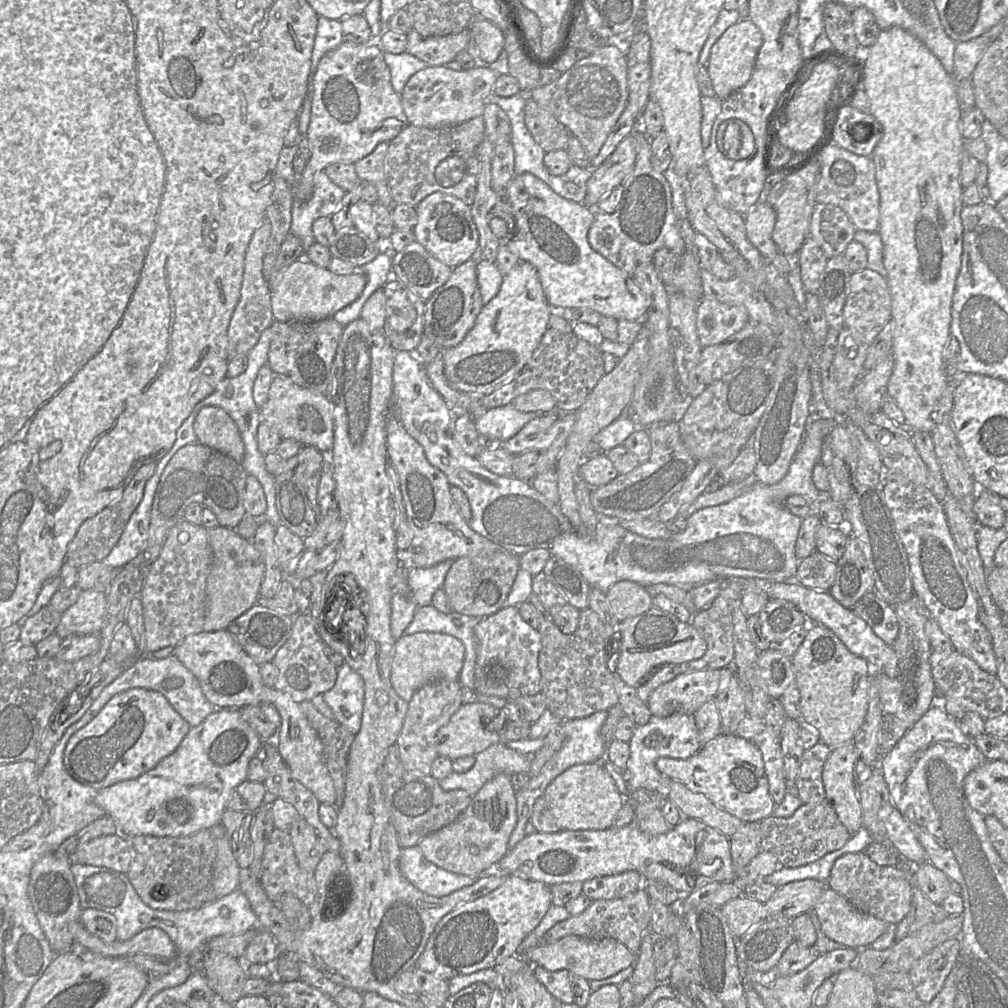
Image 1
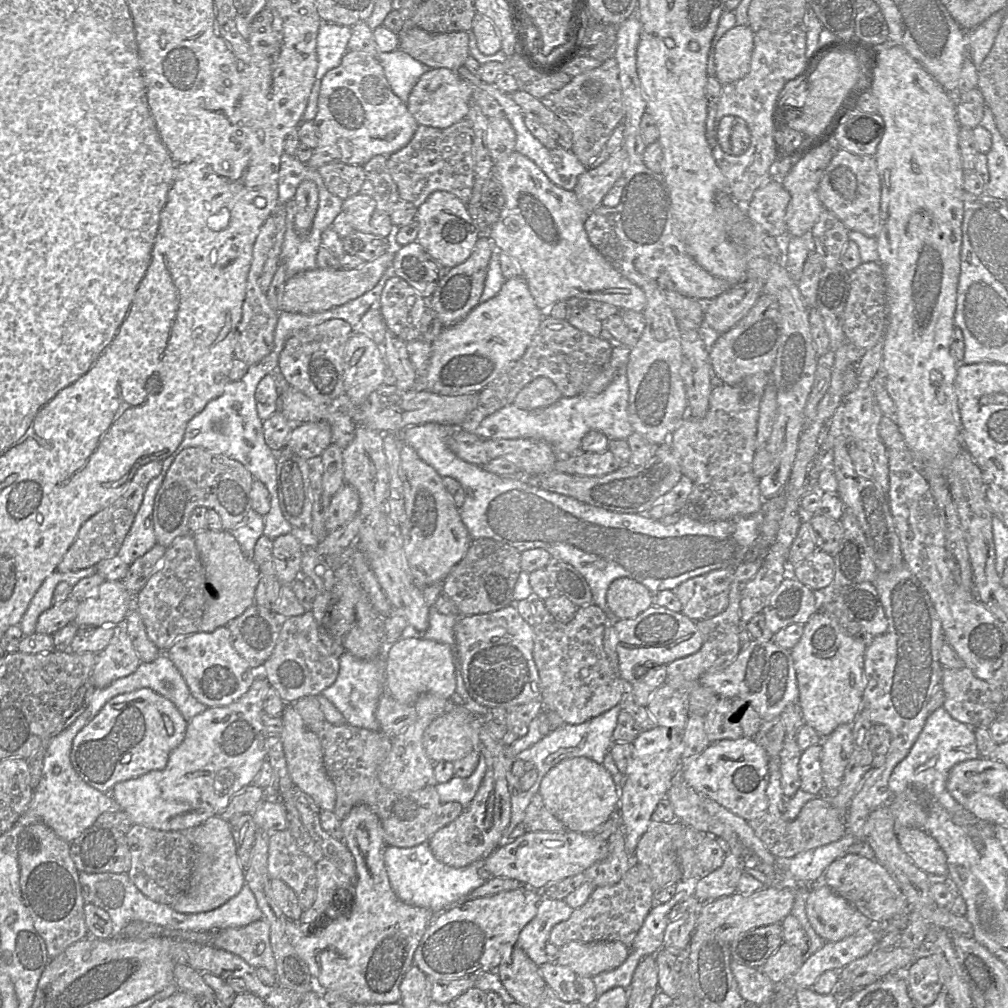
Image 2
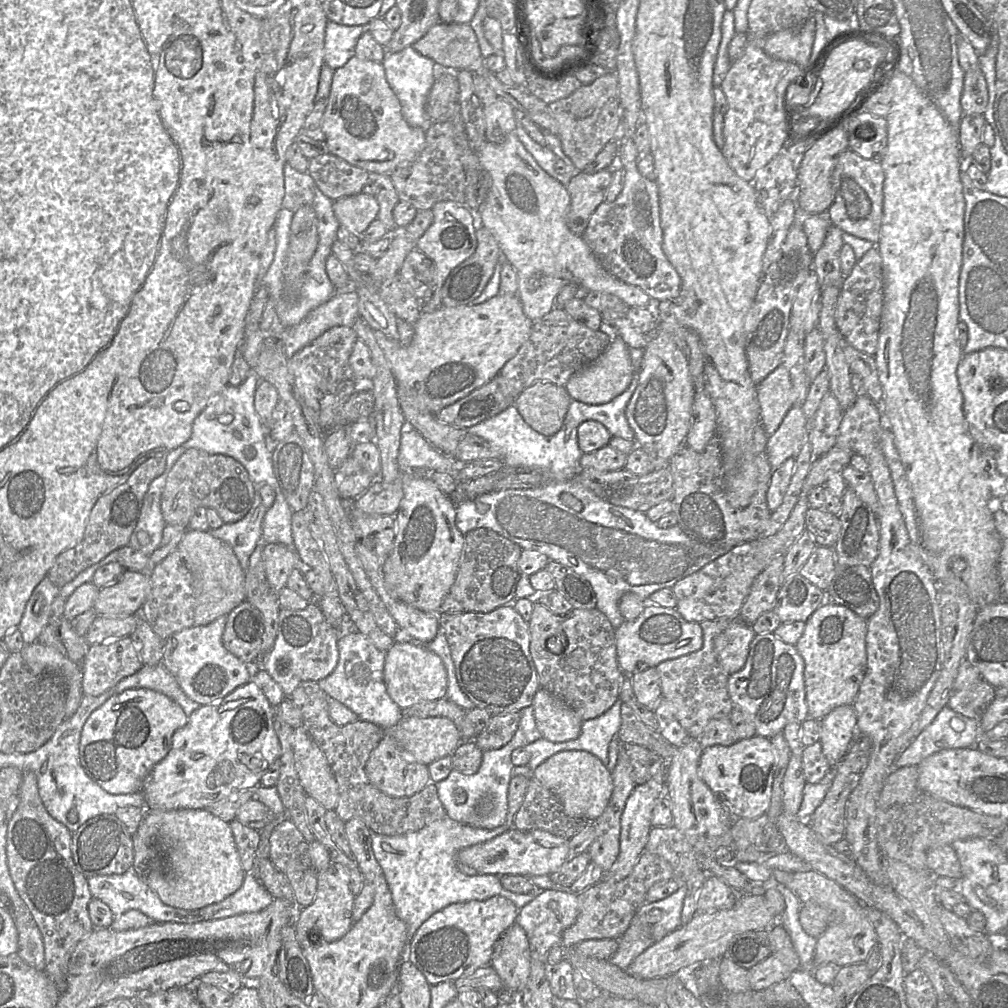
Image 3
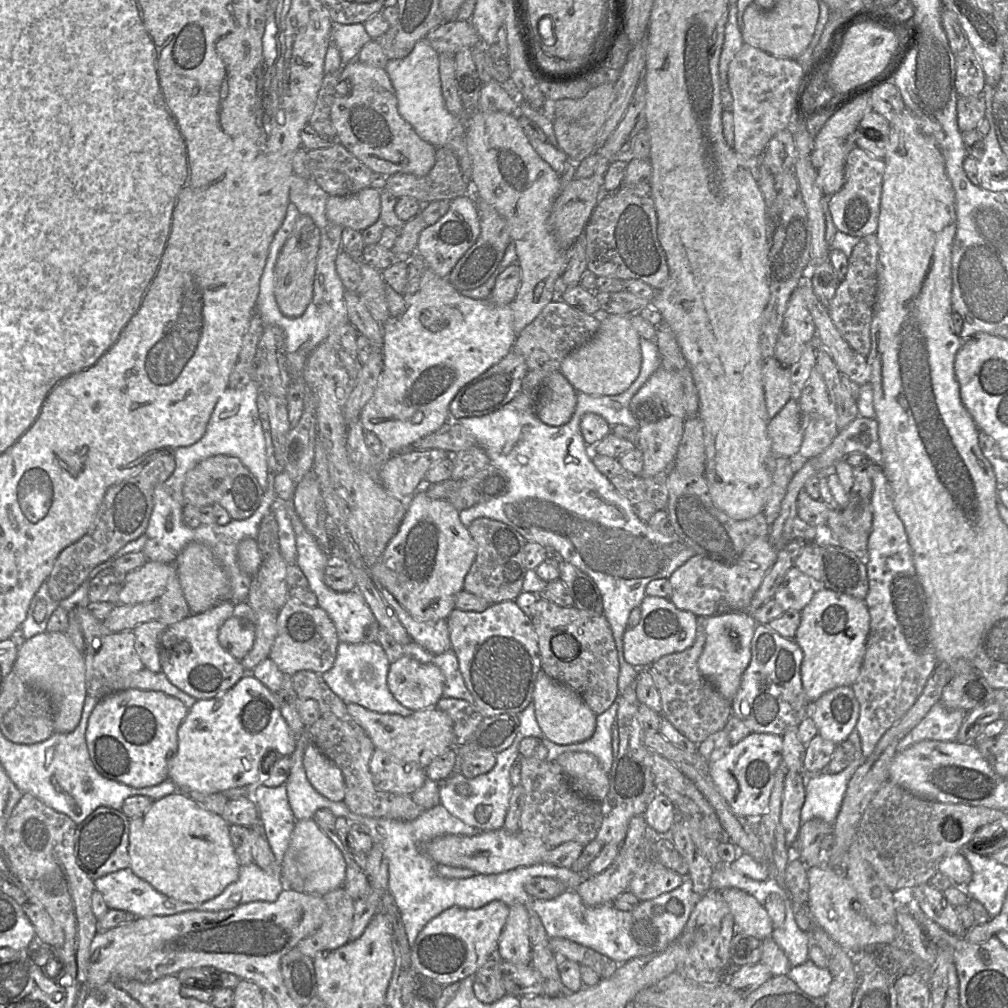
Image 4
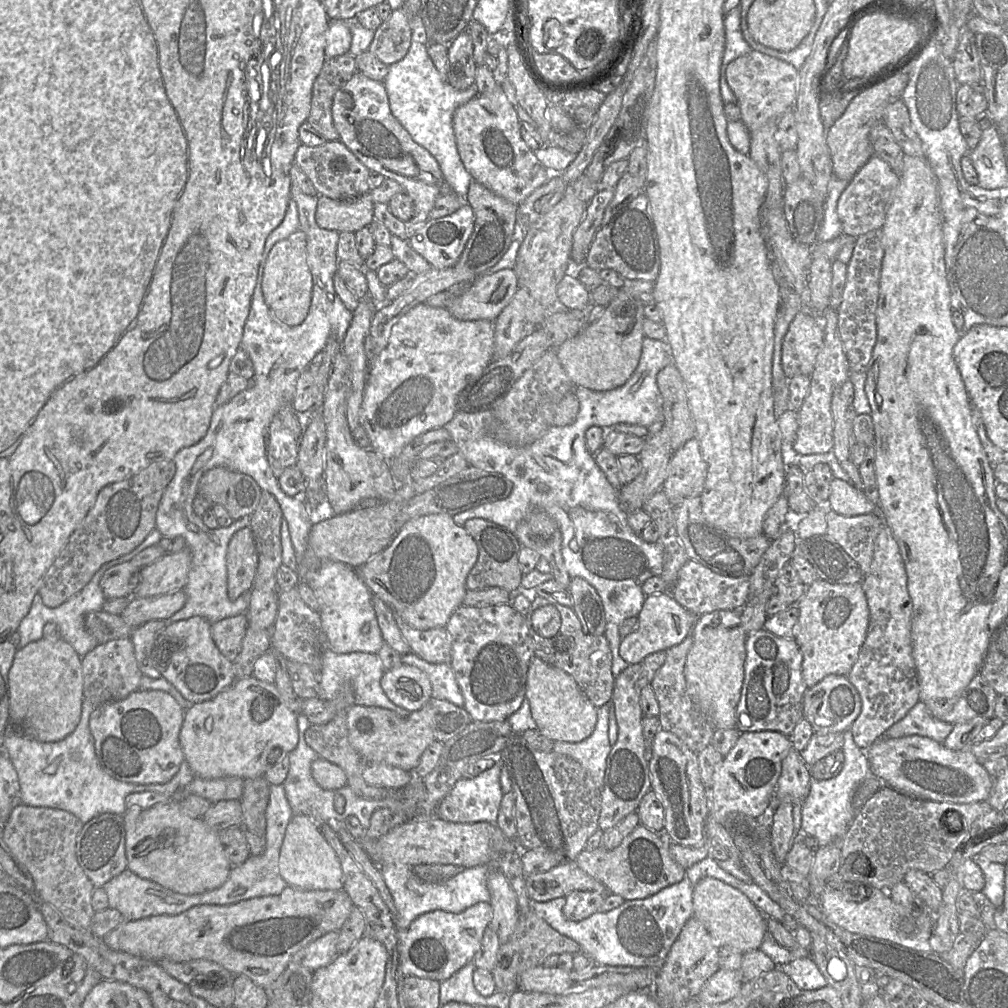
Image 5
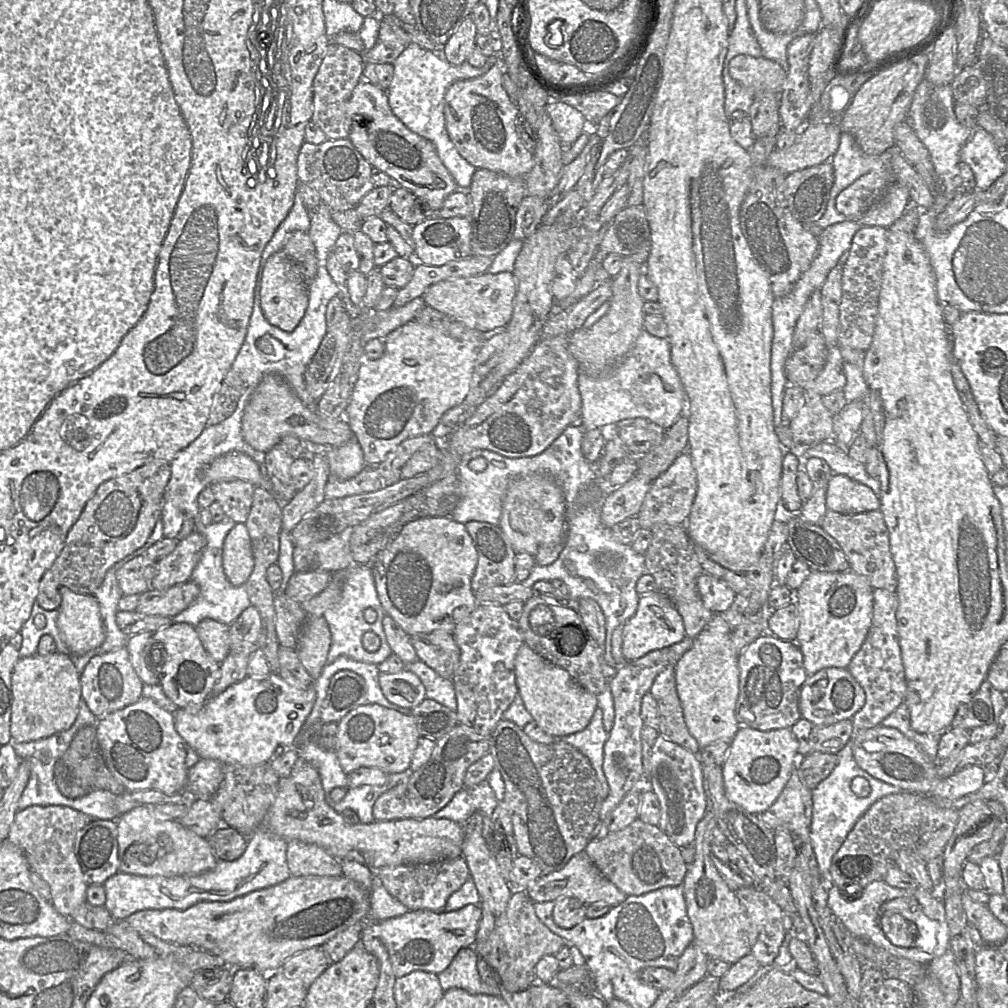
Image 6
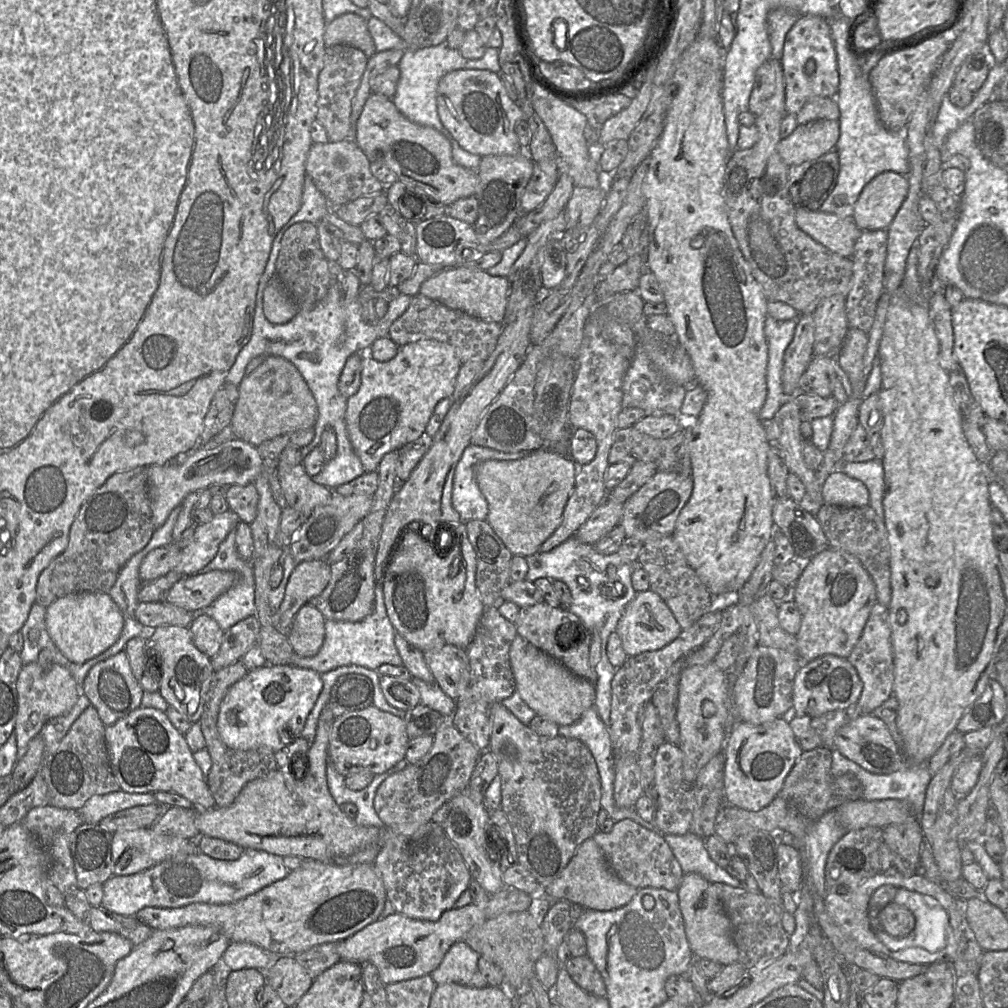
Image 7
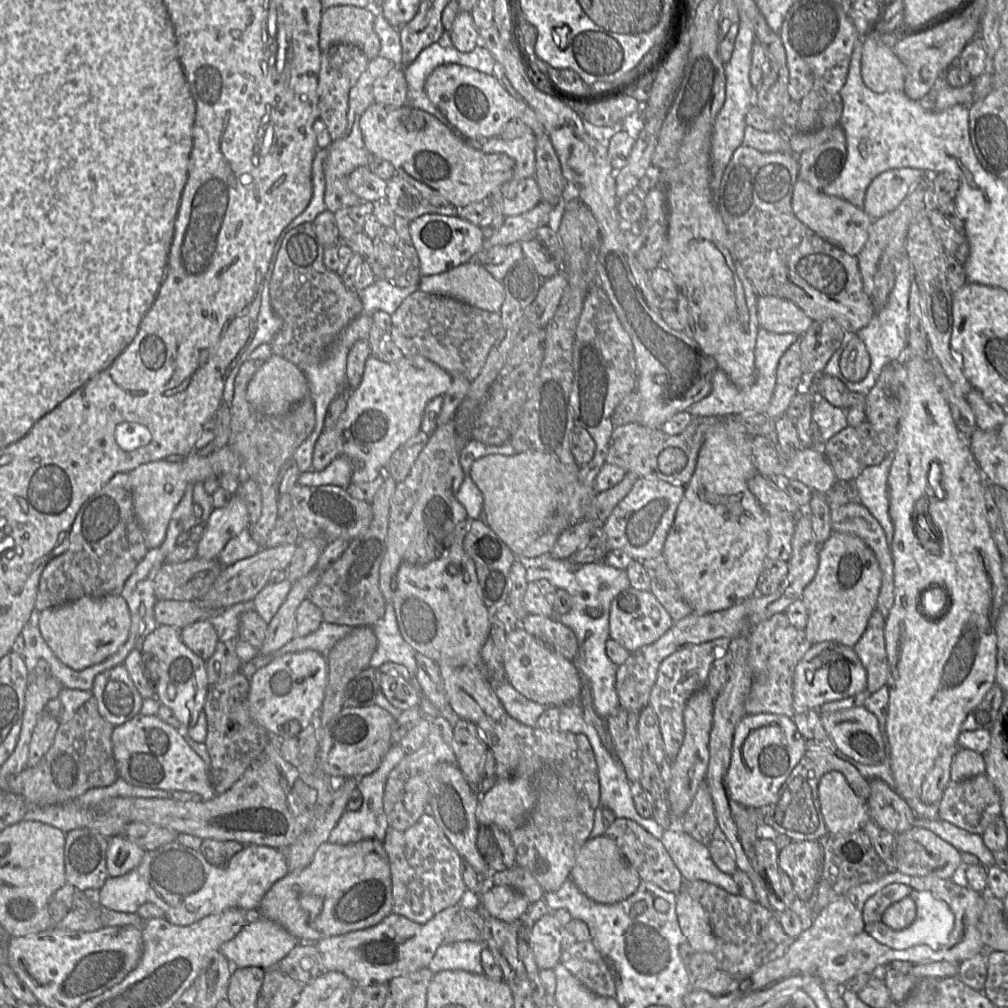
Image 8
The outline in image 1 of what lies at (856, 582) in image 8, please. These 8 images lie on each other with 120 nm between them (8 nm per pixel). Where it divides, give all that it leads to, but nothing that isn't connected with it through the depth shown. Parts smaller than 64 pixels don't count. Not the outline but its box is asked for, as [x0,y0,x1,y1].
[792,623,871,748]

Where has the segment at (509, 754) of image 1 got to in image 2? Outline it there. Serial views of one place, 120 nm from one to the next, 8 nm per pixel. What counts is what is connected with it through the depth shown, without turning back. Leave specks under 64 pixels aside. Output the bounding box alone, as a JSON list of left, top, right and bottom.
[435,755,486,807]

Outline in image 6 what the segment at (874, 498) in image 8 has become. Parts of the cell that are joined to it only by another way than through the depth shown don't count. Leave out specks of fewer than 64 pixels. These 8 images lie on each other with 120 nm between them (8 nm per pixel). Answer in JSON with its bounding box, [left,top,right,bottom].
[798,441,879,497]

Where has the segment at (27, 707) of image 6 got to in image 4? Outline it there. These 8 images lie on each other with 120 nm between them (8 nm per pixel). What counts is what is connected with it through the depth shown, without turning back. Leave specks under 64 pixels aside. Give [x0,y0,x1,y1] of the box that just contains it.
[13,633,85,734]

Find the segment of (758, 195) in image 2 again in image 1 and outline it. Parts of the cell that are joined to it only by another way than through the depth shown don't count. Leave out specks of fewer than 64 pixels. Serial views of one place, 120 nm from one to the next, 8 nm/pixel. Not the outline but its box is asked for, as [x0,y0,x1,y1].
[745,200,779,261]

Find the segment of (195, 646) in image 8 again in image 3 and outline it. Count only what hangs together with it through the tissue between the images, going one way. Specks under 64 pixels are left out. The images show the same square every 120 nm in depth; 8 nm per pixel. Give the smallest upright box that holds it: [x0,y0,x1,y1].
[224,601,264,664]

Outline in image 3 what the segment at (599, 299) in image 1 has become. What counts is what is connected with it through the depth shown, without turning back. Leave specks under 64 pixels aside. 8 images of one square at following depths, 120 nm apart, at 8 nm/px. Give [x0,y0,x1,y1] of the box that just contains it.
[477,132,651,321]

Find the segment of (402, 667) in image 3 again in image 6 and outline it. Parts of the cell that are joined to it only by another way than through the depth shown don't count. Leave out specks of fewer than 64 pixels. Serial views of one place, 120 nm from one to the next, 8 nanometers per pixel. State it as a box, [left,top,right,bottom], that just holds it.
[379,671,426,709]

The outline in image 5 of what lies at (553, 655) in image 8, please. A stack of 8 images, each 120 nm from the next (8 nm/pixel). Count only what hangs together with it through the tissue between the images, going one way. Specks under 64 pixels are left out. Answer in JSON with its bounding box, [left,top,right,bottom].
[525,655,597,742]

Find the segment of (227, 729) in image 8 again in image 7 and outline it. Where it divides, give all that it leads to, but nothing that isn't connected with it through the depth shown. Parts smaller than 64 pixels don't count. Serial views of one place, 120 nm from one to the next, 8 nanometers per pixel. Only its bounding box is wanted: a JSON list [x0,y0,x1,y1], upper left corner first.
[199,660,277,808]

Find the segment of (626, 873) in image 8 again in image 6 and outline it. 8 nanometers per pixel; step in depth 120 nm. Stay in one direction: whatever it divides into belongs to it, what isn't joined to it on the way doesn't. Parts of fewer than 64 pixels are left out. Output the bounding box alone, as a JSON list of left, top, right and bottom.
[525,850,627,907]

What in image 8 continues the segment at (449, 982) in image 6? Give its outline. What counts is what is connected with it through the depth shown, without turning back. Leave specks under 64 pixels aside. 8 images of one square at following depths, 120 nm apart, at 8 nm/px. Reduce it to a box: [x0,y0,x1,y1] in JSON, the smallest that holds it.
[430,941,486,974]

